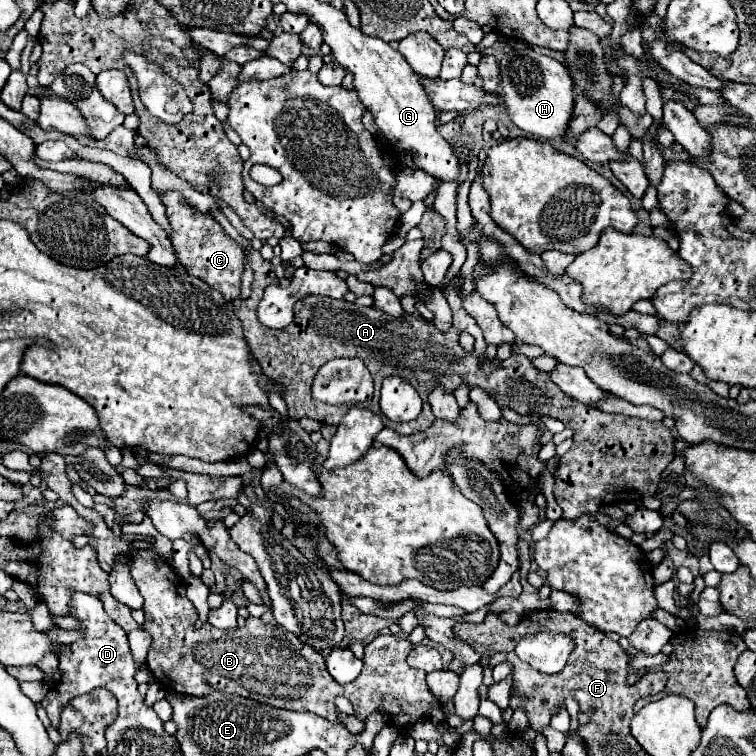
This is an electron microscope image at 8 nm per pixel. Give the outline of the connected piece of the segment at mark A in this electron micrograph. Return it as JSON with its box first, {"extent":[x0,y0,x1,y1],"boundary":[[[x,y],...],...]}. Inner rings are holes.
{"extent":[232,250,674,520],"boundary":[[[258,250],[250,254],[250,266],[254,268],[252,296],[248,300],[234,300],[232,308],[236,318],[242,324],[244,338],[248,342],[250,352],[260,362],[264,374],[282,384],[282,400],[286,402],[288,414],[294,420],[302,416],[314,418],[322,424],[338,426],[348,406],[328,406],[320,404],[310,396],[310,386],[316,378],[316,372],[332,358],[360,358],[368,364],[376,380],[376,396],[368,404],[368,408],[380,414],[380,384],[382,376],[398,374],[408,380],[414,388],[418,388],[420,398],[424,400],[424,408],[420,418],[412,422],[390,422],[384,420],[384,426],[396,430],[402,436],[424,432],[432,422],[432,410],[428,408],[428,392],[442,382],[448,392],[454,392],[460,384],[480,386],[490,396],[496,398],[500,406],[510,406],[518,414],[536,414],[552,416],[562,420],[566,428],[574,430],[572,448],[560,458],[558,480],[554,484],[554,496],[560,508],[564,510],[564,518],[574,520],[584,514],[596,514],[604,504],[612,502],[638,502],[656,494],[660,486],[660,472],[674,460],[674,436],[662,422],[652,420],[636,420],[622,414],[606,414],[590,408],[586,404],[578,404],[556,384],[552,384],[548,372],[540,372],[532,366],[532,360],[526,356],[510,356],[504,362],[496,360],[476,360],[474,354],[466,354],[458,344],[460,334],[456,328],[450,332],[440,332],[432,322],[424,318],[414,318],[410,314],[404,320],[388,320],[384,312],[378,308],[362,308],[354,302],[344,300],[328,300],[322,296],[306,296],[298,300],[294,306],[294,320],[288,328],[268,330],[258,322],[256,308],[264,296],[264,288],[270,284],[278,284],[278,278],[272,270],[272,264],[260,256]]]}

